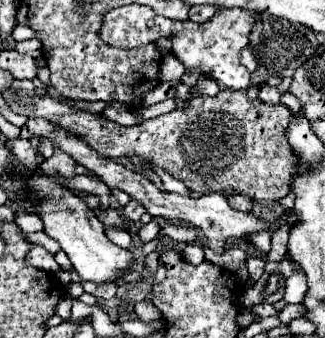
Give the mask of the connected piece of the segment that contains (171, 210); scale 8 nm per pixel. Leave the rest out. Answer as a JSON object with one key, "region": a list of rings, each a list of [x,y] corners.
{"region":[[[30,117],[26,121],[26,127],[32,135],[44,135],[48,137],[52,143],[60,145],[66,153],[70,153],[80,165],[84,165],[86,169],[94,171],[106,185],[108,189],[120,189],[124,193],[128,193],[132,199],[138,199],[142,203],[142,207],[146,207],[146,211],[154,217],[164,217],[164,219],[186,219],[190,221],[194,227],[202,229],[203,233],[208,239],[208,245],[211,250],[217,254],[222,254],[226,250],[224,248],[225,238],[224,237],[244,237],[248,233],[254,233],[254,231],[264,231],[264,229],[278,229],[282,225],[282,219],[276,219],[276,221],[262,221],[262,219],[256,219],[254,215],[250,213],[240,213],[240,211],[234,211],[230,209],[226,197],[222,193],[210,193],[210,195],[202,195],[198,199],[194,197],[184,197],[184,195],[178,195],[178,193],[170,193],[170,191],[164,191],[164,189],[158,189],[152,181],[148,181],[142,173],[136,173],[132,169],[126,169],[124,165],[104,157],[104,155],[98,155],[98,151],[90,149],[84,141],[80,139],[74,139],[70,137],[68,133],[64,131],[58,131],[52,127],[50,121],[46,119],[34,119]]]}

